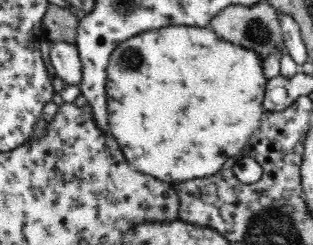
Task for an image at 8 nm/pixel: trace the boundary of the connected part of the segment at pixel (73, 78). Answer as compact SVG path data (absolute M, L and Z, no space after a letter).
M52 42L49 60L54 69L54 77L59 77L64 85L80 85L82 63L76 46L67 42Z

